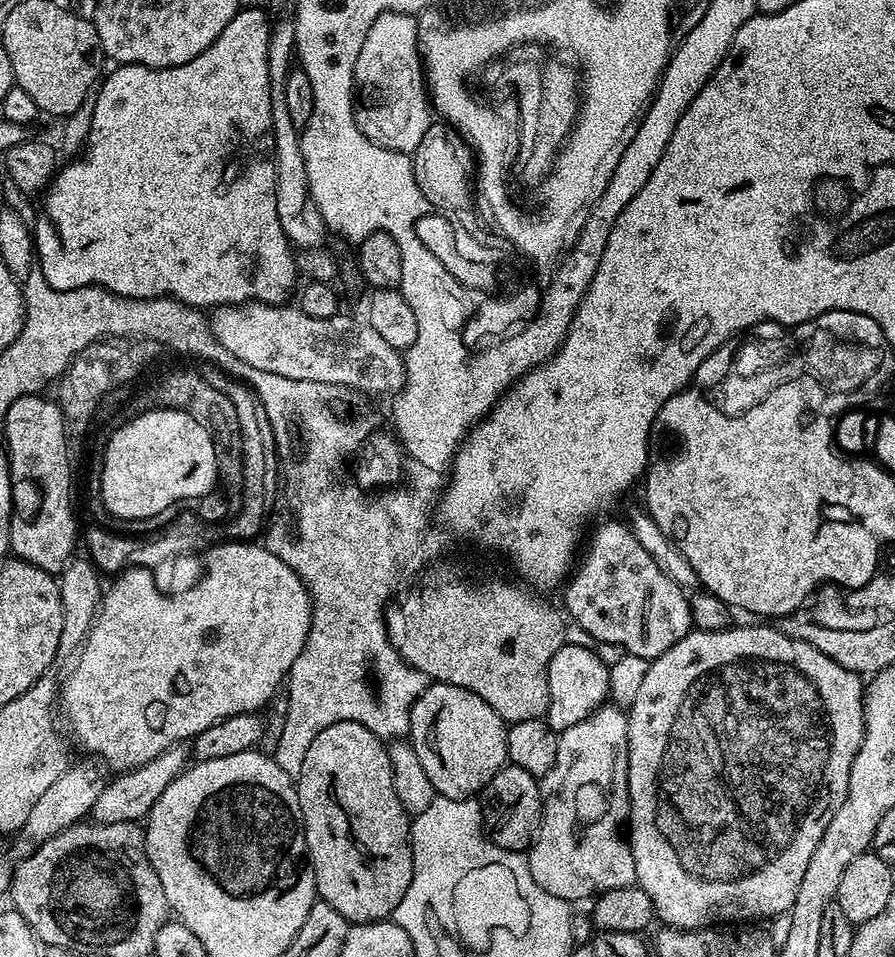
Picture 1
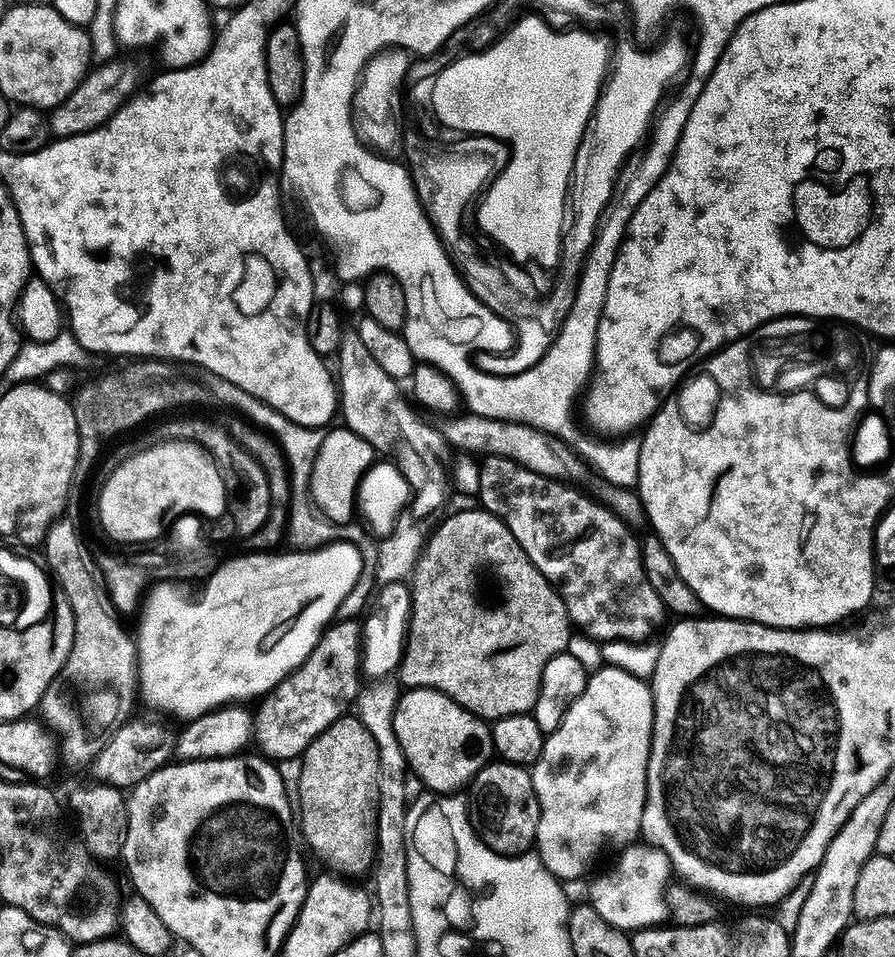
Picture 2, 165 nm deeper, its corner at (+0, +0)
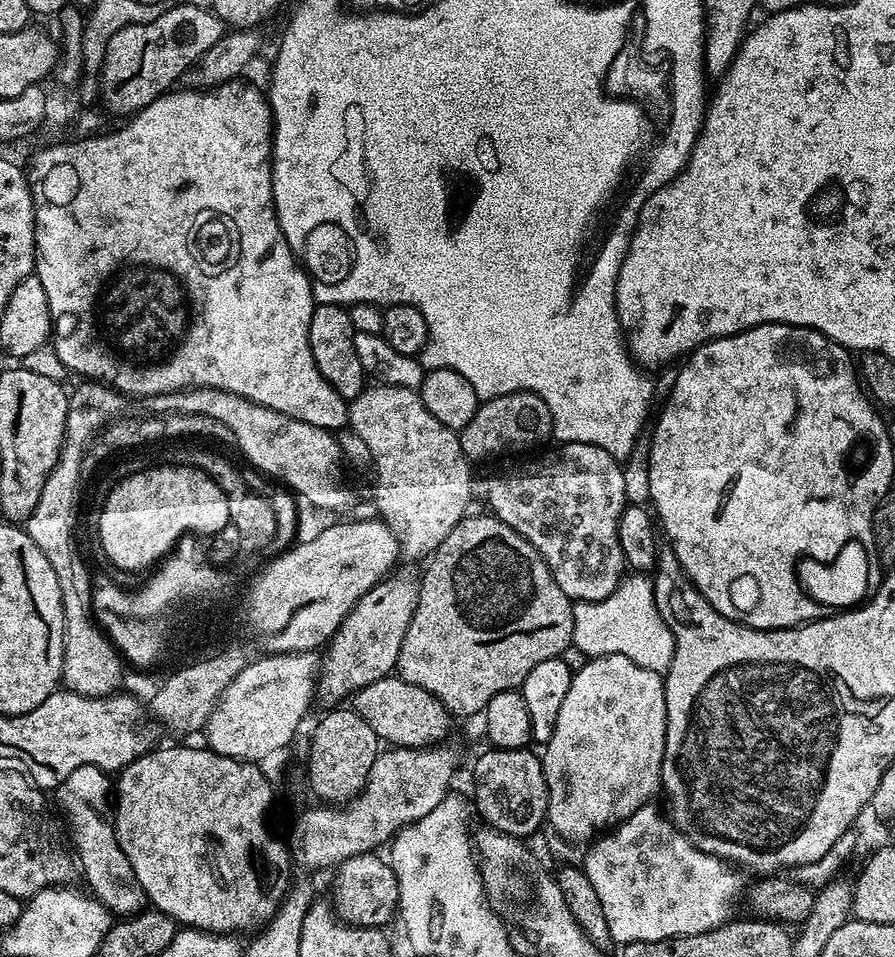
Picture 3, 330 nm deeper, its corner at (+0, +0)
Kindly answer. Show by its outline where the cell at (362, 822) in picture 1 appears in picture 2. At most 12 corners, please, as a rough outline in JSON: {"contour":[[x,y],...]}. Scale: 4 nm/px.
{"contour":[[355,714],[310,742],[298,828],[333,873],[377,858],[379,750]]}

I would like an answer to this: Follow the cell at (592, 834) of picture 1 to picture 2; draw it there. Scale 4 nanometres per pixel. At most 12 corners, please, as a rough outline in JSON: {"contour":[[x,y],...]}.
{"contour":[[600,666],[531,765],[557,880],[641,835],[648,680]]}

